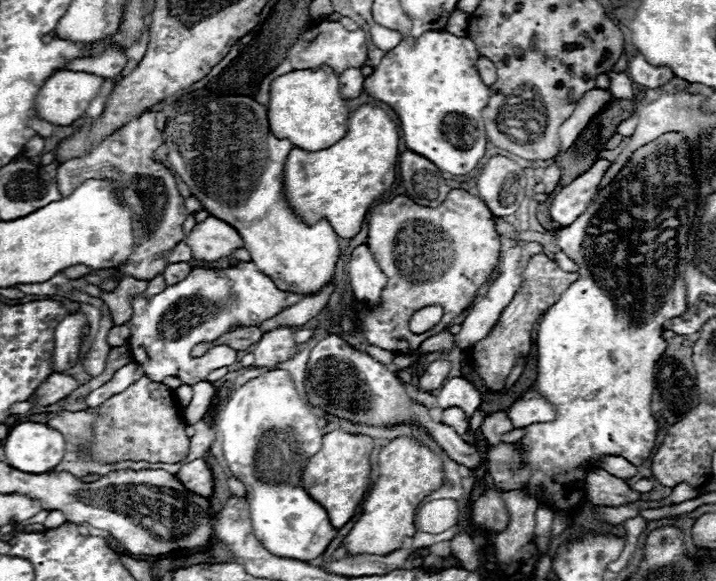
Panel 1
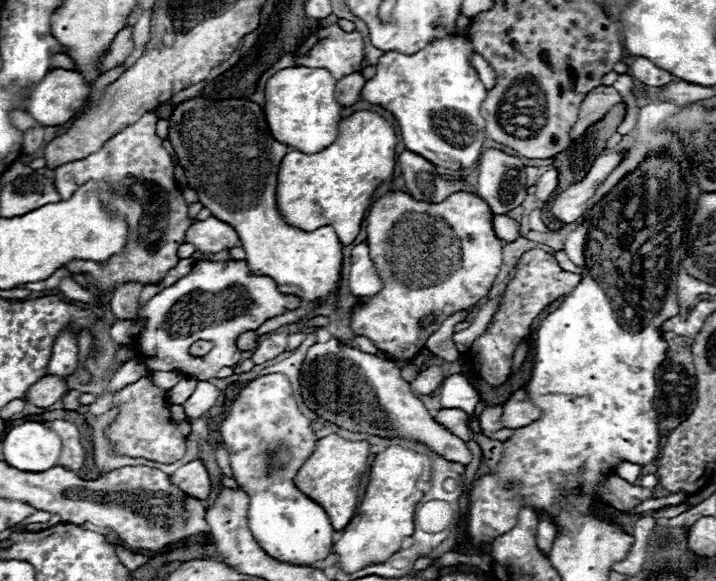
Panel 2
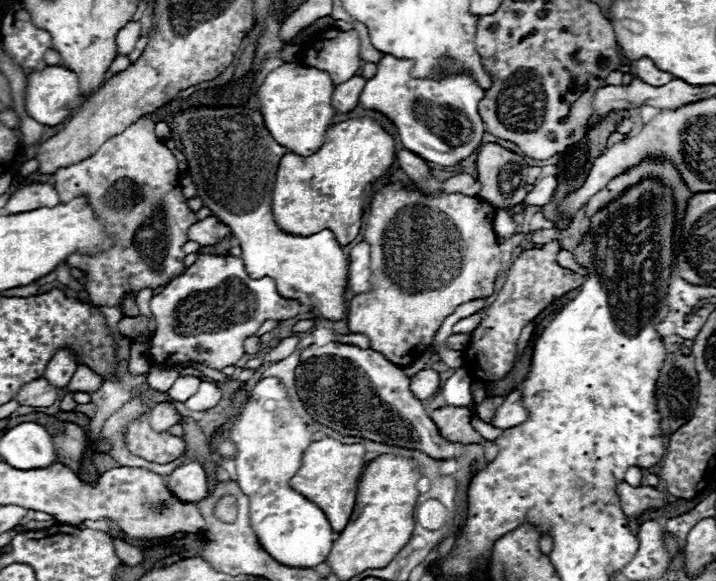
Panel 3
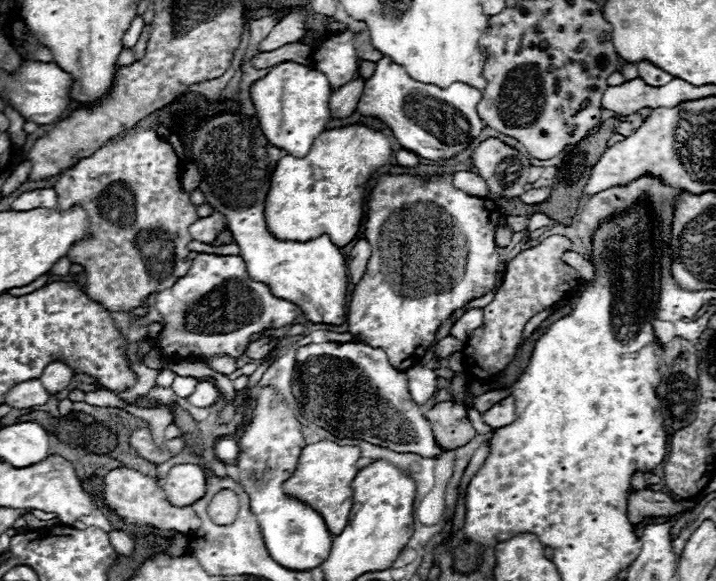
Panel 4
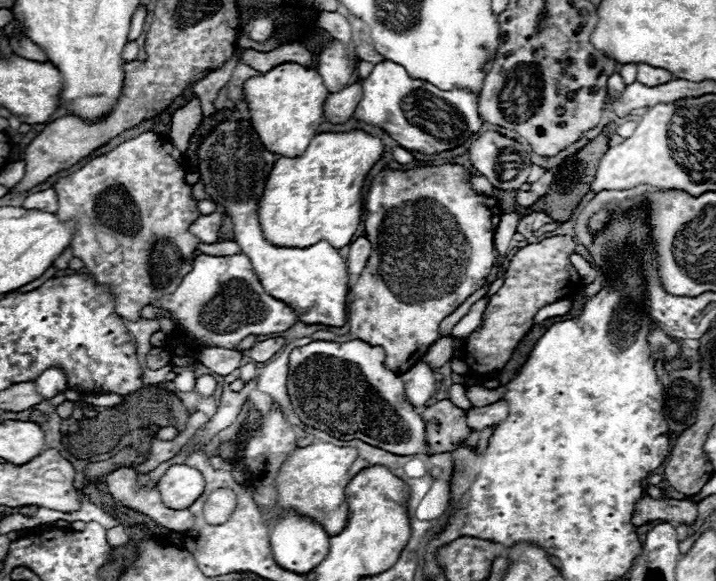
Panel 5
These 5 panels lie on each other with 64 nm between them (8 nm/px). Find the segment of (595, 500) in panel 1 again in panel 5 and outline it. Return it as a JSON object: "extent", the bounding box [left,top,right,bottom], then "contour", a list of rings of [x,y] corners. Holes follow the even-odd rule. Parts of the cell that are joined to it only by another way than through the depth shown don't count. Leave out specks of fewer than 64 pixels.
{"extent":[632,496,698,526],"contour":[[[644,496],[636,504],[636,512],[632,516],[634,526],[642,526],[650,520],[666,520],[666,522],[678,522],[678,524],[694,524],[698,518],[698,510],[694,502],[688,500],[654,500],[650,496]]]}

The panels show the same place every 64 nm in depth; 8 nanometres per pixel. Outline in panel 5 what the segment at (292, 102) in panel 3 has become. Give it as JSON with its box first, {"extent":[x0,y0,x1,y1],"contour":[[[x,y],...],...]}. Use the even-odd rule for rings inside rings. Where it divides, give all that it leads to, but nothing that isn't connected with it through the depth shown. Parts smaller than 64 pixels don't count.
{"extent":[244,62,330,156],"contour":[[[284,62],[270,72],[244,82],[244,100],[250,110],[250,122],[260,136],[262,146],[280,156],[300,156],[308,148],[318,126],[324,122],[322,108],[328,94],[330,92],[316,70],[294,62]]]}

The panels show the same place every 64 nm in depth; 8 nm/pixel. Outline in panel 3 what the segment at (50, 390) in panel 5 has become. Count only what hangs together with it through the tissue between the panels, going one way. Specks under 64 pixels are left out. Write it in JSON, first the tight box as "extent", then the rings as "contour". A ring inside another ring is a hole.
{"extent":[42,350,76,388],"contour":[[[58,350],[54,358],[48,362],[42,378],[46,378],[54,388],[66,388],[74,372],[76,372],[76,364],[72,354],[68,350]]]}

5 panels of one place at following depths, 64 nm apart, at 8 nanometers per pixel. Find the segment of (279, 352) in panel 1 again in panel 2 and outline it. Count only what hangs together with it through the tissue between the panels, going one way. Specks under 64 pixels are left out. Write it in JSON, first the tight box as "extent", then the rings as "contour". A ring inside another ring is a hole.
{"extent":[252,332,288,364],"contour":[[[278,332],[278,334],[270,334],[262,342],[258,342],[258,348],[256,348],[254,356],[252,356],[252,362],[254,364],[264,364],[264,362],[274,360],[276,356],[280,356],[284,352],[286,338],[288,338],[288,334]]]}

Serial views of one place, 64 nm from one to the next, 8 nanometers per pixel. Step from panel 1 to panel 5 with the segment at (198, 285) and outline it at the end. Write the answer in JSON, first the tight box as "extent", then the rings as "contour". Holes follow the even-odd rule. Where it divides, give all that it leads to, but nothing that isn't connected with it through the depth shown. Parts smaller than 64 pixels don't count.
{"extent":[160,254,298,348],"contour":[[[246,254],[196,256],[194,268],[182,278],[182,284],[174,294],[162,298],[160,308],[170,310],[180,320],[182,340],[194,346],[202,340],[202,346],[208,348],[232,348],[250,334],[266,336],[286,332],[298,322],[298,314],[288,304],[264,292]]]}

